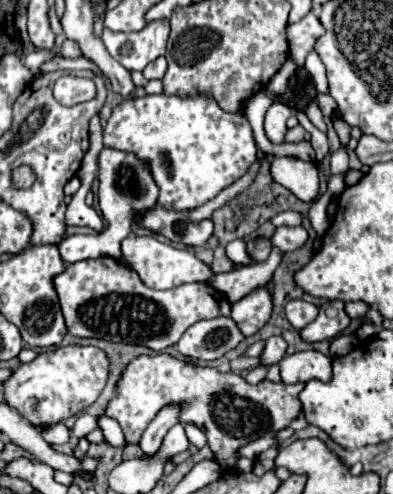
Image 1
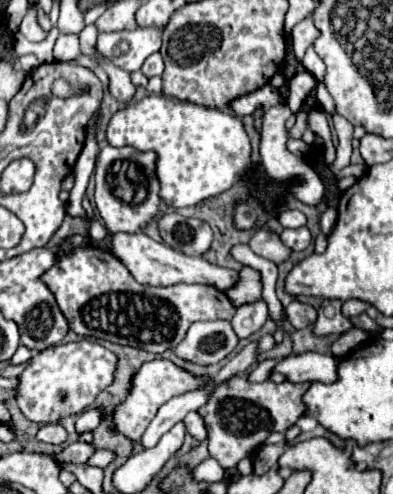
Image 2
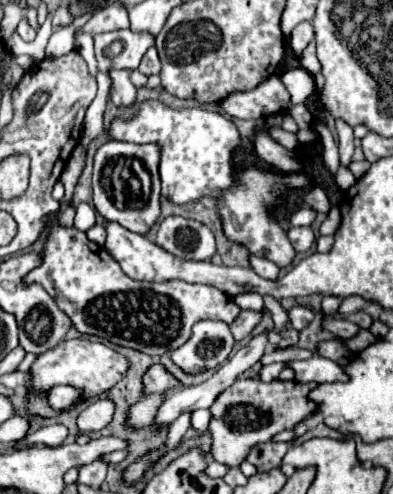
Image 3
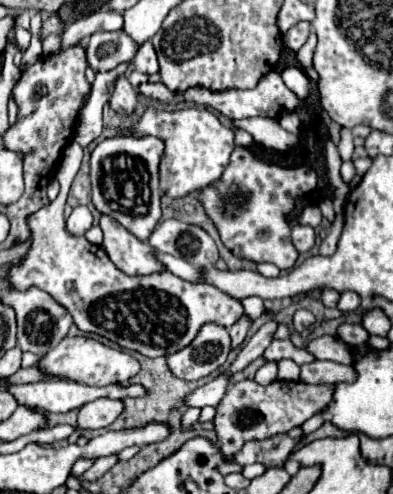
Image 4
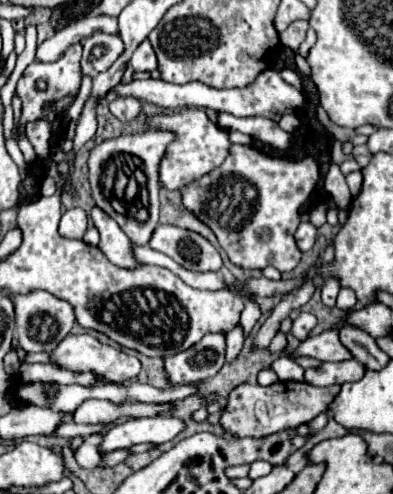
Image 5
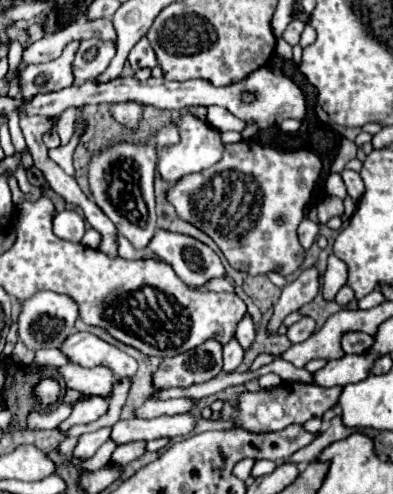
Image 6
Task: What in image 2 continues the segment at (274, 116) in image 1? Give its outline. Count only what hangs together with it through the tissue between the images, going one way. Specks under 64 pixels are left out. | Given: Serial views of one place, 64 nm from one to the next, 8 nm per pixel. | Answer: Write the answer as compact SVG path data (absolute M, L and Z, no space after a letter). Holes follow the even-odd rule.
M276 104L270 106L264 114L264 124L262 124L262 136L260 136L260 154L262 154L262 162L266 168L266 174L284 184L300 202L310 204L310 206L318 206L324 198L324 184L320 180L320 176L316 174L316 170L306 164L302 158L294 156L292 152L286 150L286 142L288 142L288 130L286 130L286 120L292 116L290 108L286 104Z

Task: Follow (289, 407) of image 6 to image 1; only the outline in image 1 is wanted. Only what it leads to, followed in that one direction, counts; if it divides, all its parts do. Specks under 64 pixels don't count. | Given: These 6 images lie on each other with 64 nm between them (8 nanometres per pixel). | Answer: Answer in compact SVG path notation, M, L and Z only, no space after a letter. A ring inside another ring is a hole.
M142 354L124 366L116 394L106 406L106 416L120 422L128 444L138 444L146 426L164 406L180 404L180 422L202 428L216 460L222 468L232 468L240 446L286 428L302 412L298 400L302 388L304 384L276 384L270 380L252 386L234 372L196 366L170 354Z

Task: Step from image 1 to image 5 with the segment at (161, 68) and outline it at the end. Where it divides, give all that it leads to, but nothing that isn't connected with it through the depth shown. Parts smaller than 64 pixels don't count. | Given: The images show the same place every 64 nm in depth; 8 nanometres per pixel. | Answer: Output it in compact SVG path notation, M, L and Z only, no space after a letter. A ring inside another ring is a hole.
M144 40L144 42L136 48L136 52L132 54L130 64L134 66L136 72L138 72L138 70L152 72L152 70L158 68L158 64L156 64L156 54L154 54L154 50L152 50L152 46L150 46L148 40Z

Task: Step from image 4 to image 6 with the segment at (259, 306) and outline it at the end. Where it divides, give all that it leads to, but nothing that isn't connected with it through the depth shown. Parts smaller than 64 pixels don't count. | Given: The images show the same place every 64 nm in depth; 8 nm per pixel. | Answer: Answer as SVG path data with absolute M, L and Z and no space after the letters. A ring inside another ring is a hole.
M246 312L244 318L240 320L240 324L236 328L236 338L240 340L242 348L250 348L250 344L254 342L254 322L252 322L250 312Z

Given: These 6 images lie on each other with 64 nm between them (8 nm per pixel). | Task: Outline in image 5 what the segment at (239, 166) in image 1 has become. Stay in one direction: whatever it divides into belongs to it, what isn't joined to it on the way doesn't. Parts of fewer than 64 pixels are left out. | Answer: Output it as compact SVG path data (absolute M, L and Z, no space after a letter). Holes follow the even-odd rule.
M188 108L174 115L155 115L148 118L147 124L149 129L174 132L176 136L174 142L168 144L160 164L160 184L166 190L184 190L190 182L200 180L202 176L216 170L224 162L232 146L232 142L228 140L228 130L212 122L200 108Z

